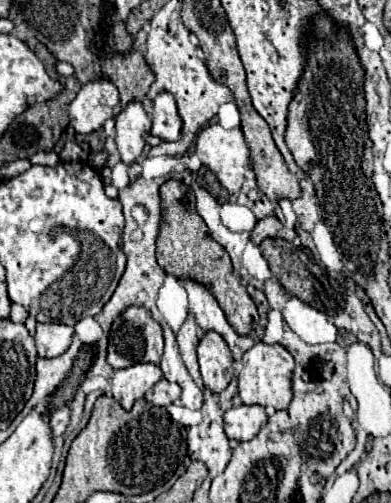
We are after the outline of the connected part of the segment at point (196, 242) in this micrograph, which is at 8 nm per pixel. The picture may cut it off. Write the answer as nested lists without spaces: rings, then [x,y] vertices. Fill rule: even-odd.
[[[168,180],[160,186],[160,198],[162,198],[162,222],[156,248],[160,268],[176,278],[194,280],[206,286],[220,304],[220,308],[224,310],[226,320],[236,330],[236,334],[248,336],[258,318],[256,304],[252,302],[246,288],[240,284],[240,278],[234,274],[228,252],[208,234],[204,220],[196,212],[192,190],[180,180]]]

